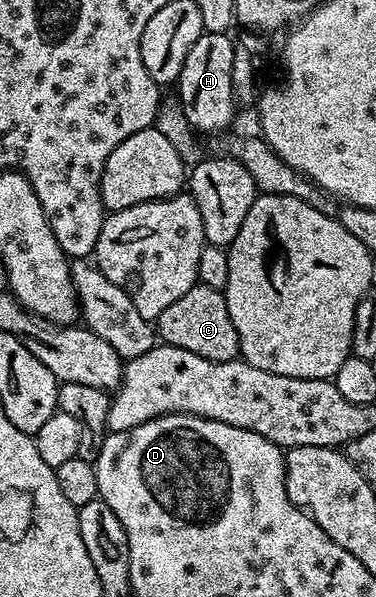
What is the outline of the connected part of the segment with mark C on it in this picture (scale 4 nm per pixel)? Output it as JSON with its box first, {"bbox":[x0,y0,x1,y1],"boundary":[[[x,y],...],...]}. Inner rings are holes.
{"bbox":[156,284,240,362],"boundary":[[[201,284],[188,288],[180,300],[168,304],[168,308],[160,312],[156,319],[156,334],[165,345],[196,352],[196,356],[204,356],[204,360],[233,362],[240,354],[236,324],[232,324],[232,316],[228,316],[225,293]]]}

